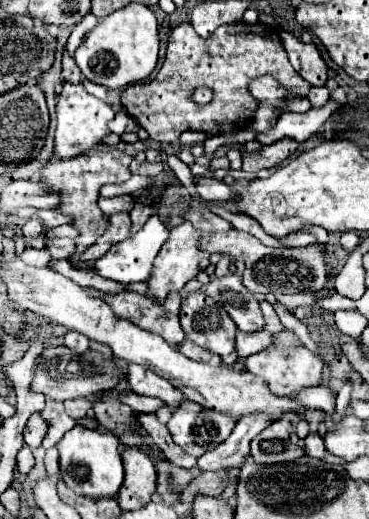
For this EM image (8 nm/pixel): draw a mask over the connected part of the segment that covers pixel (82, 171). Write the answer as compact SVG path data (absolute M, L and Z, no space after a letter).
M111 147L111 149L95 149L89 155L79 155L73 159L51 159L47 165L41 167L41 181L53 189L59 191L61 195L61 207L59 211L65 215L75 217L75 227L79 229L79 237L77 241L77 253L83 253L87 247L91 247L99 235L105 233L109 221L103 217L101 209L97 207L97 199L99 199L99 187L105 183L123 183L131 177L129 165L131 157L125 155L123 151Z

